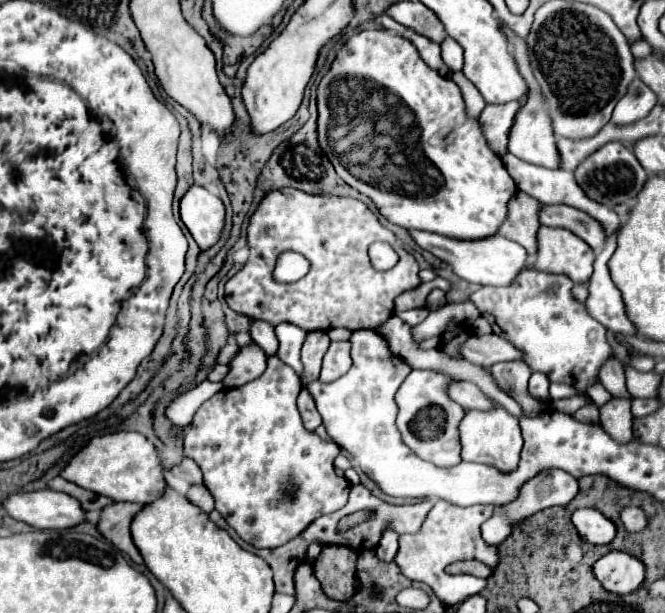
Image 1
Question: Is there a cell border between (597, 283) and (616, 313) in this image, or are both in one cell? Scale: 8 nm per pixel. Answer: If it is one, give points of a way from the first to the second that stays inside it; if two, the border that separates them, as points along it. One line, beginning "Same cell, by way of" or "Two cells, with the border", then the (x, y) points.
Same cell, by way of (608, 295)

